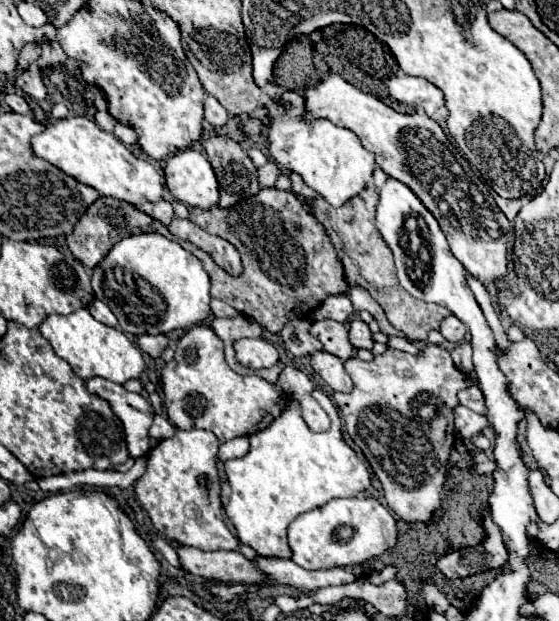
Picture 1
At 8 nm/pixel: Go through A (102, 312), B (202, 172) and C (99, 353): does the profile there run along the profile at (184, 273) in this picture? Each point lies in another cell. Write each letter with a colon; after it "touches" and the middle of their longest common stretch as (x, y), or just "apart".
A: touches (109, 308)
B: apart
C: touches (124, 332)

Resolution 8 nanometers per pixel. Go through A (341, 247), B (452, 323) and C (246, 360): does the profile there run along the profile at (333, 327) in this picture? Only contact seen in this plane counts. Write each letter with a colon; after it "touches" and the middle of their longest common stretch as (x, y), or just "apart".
A: apart
B: apart
C: apart

